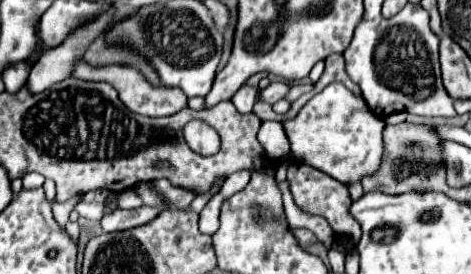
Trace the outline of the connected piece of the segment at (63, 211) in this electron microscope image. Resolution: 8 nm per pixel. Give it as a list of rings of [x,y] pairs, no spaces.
[[[79,195],[77,197],[73,197],[73,199],[69,199],[69,201],[65,201],[65,203],[53,203],[53,217],[55,217],[55,221],[59,223],[59,227],[61,229],[65,229],[65,225],[67,225],[67,219],[69,219],[69,213],[73,211],[73,207],[79,203]]]

